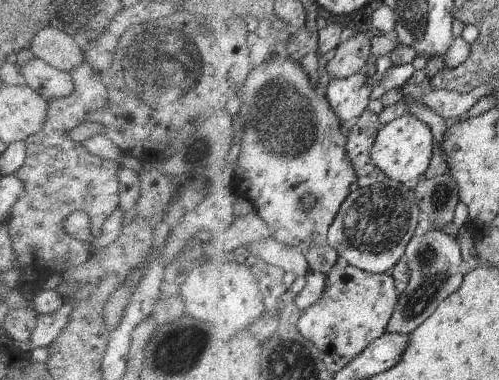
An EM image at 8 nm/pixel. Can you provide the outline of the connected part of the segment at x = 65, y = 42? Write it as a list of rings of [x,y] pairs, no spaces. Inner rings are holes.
[[[49,25],[35,34],[29,48],[35,58],[64,72],[72,73],[85,60],[84,49],[77,45],[73,37]]]

